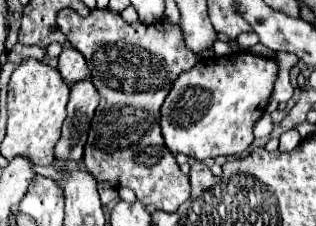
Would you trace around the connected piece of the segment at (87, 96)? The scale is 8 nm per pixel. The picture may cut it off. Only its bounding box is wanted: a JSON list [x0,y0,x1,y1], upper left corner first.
[54,82,100,160]

